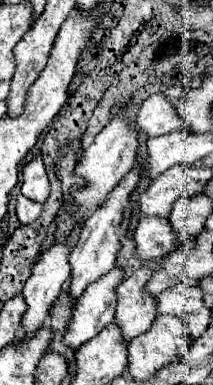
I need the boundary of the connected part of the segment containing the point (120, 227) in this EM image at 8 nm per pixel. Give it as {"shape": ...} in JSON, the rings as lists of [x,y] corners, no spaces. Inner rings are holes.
{"shape":[[[136,161],[132,165],[132,169],[128,171],[128,175],[124,177],[124,181],[112,189],[112,193],[108,193],[104,205],[100,205],[82,225],[80,235],[76,245],[72,247],[70,253],[70,267],[72,267],[72,283],[70,283],[70,295],[74,299],[78,299],[84,289],[98,281],[104,273],[108,273],[114,265],[116,265],[116,257],[120,251],[120,237],[124,237],[130,229],[130,219],[132,219],[132,203],[130,203],[130,195],[132,191],[138,187],[142,175],[142,165],[140,161]]]}

